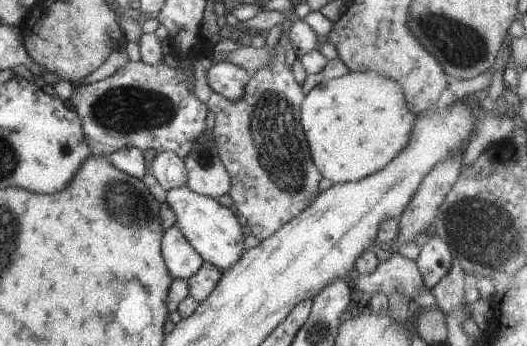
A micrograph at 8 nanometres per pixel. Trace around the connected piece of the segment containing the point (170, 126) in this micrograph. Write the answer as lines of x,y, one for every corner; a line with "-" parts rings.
182,53
176,56
177,64
174,67
162,62
147,65
140,60
128,60
123,67
102,80
74,86
69,99
81,122
83,135
91,154
105,157
122,147
136,147
141,151
152,148
157,153
172,151
183,159
190,152
196,137
205,130
204,117
208,107
205,101
201,101
193,93
193,88
188,89
186,85
189,76
193,74
195,60
195,53

